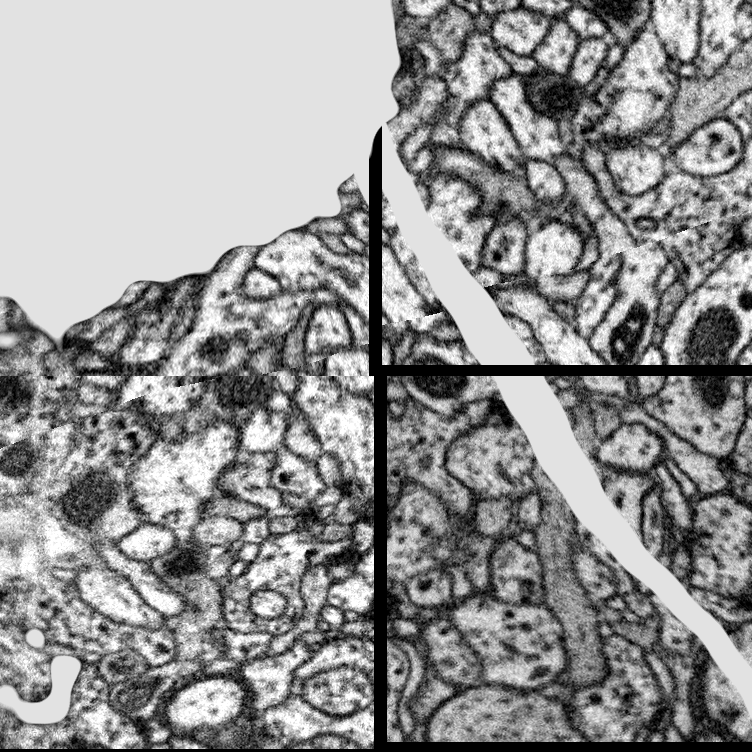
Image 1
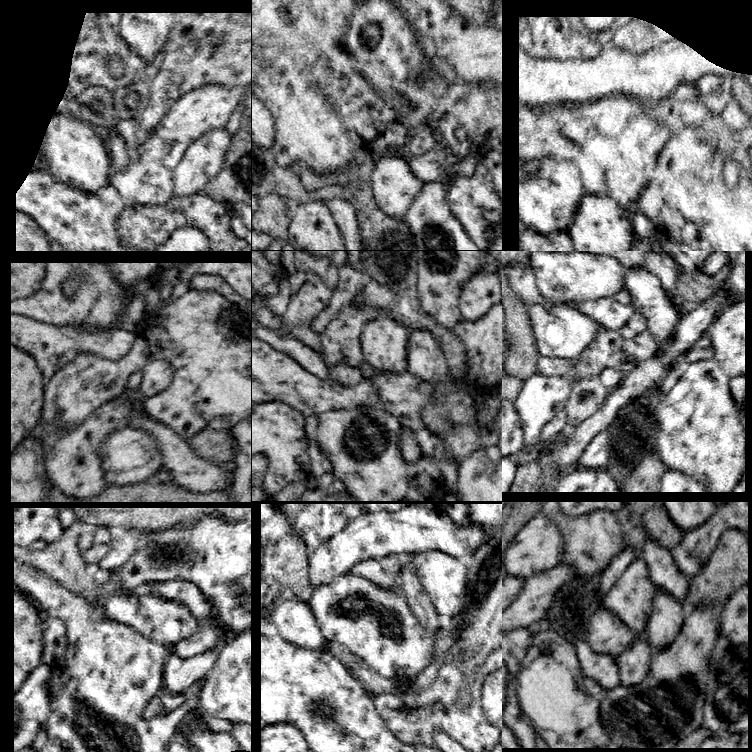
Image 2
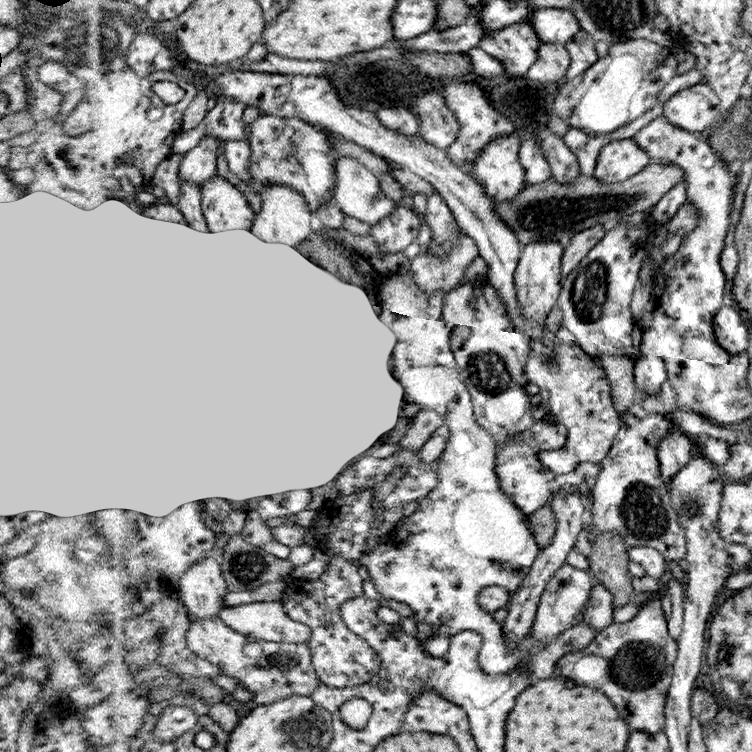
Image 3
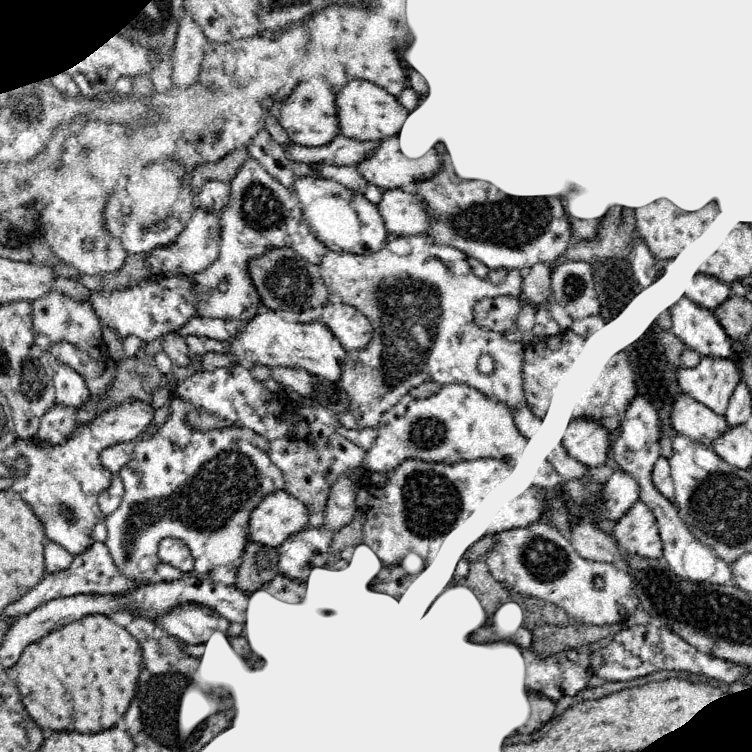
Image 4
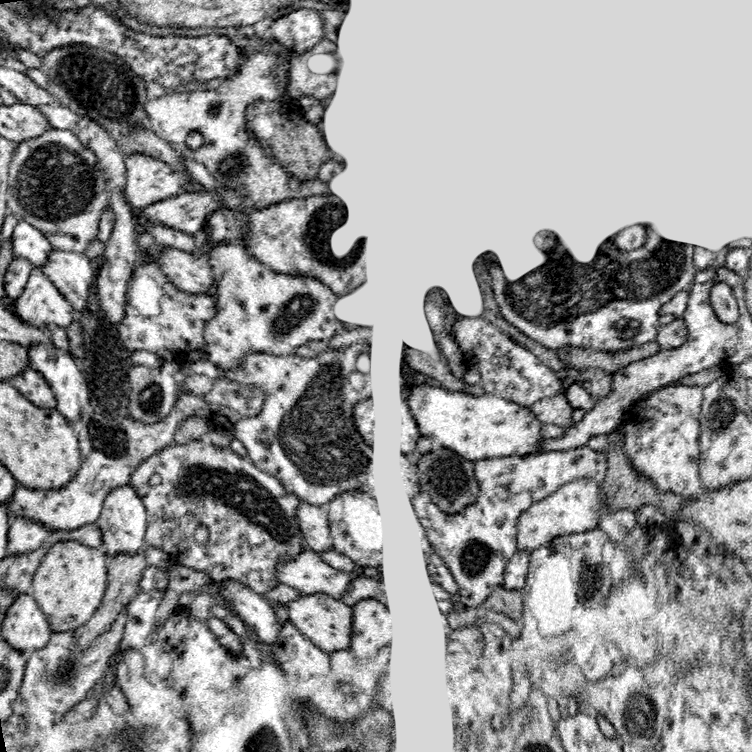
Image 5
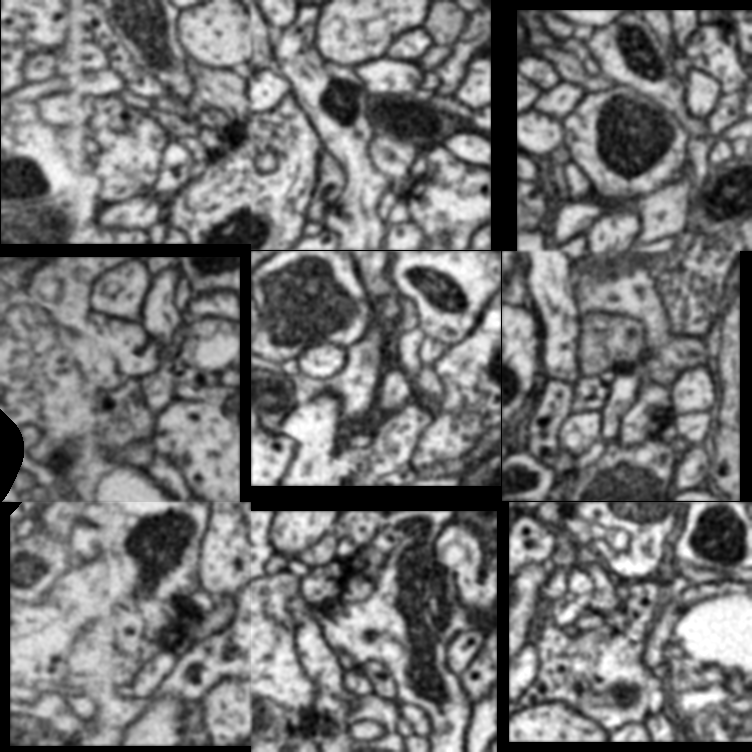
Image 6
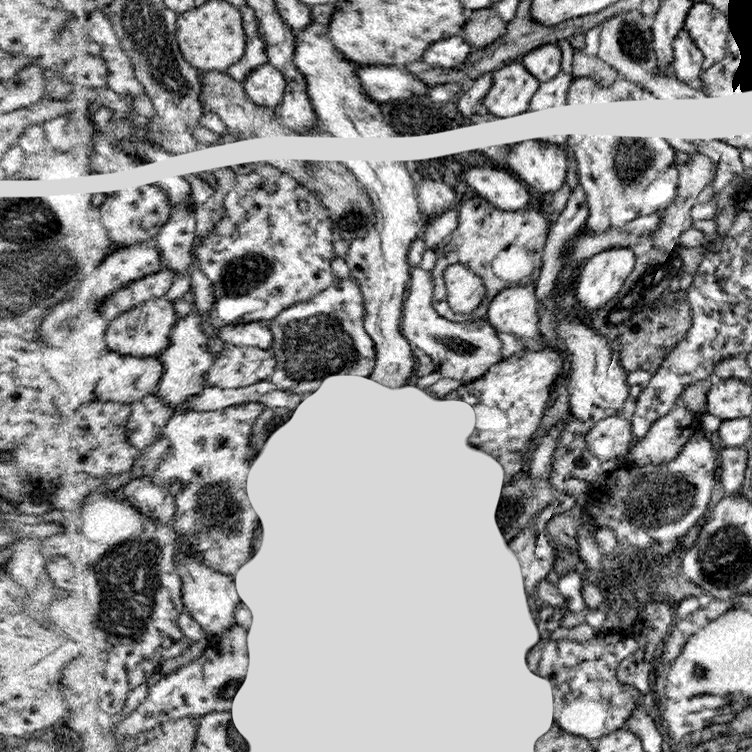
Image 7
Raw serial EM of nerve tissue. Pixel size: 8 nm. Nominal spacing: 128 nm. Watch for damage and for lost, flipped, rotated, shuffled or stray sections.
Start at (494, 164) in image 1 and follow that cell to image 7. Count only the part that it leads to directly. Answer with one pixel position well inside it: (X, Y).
(514, 311)

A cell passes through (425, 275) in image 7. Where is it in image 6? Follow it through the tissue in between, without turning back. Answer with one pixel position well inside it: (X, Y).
(451, 285)

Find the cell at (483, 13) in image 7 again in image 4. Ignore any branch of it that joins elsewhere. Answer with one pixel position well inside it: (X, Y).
(736, 317)

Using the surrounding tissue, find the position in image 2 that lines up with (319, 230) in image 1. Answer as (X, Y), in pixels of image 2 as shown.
(507, 381)

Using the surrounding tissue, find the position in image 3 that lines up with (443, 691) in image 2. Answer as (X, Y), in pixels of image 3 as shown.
(634, 204)

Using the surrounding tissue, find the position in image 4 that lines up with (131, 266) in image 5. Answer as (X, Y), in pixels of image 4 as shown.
(626, 442)

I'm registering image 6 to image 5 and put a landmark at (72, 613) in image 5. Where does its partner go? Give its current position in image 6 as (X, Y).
(192, 31)

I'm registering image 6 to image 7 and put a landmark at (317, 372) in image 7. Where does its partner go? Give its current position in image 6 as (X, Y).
(297, 332)

